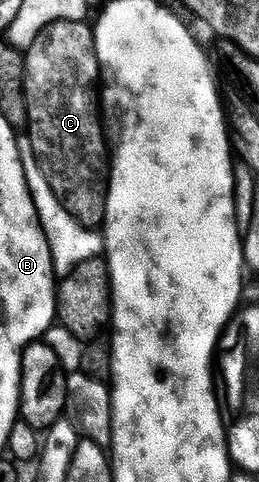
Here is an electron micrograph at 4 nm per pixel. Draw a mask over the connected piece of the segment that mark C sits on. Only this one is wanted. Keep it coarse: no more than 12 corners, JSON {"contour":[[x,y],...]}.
{"contour":[[87,20],[24,53],[26,135],[54,195],[108,218],[110,145]]}

